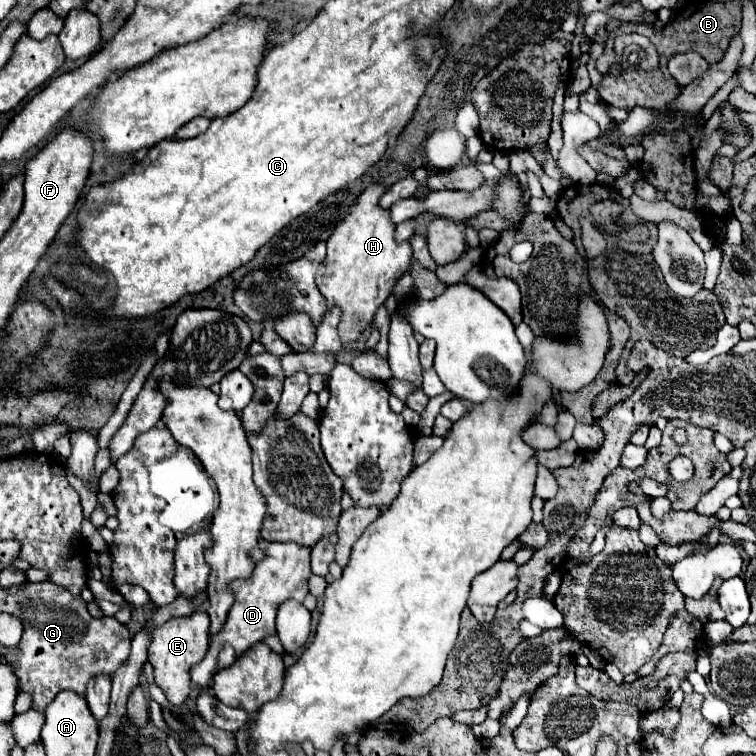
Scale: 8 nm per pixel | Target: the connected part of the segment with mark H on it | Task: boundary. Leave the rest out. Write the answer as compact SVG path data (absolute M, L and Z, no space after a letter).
M372 183L354 199L354 203L348 207L348 215L332 231L326 261L318 269L316 283L324 293L328 307L338 305L342 309L342 319L338 325L342 343L356 341L360 333L370 327L376 309L388 299L394 285L408 271L412 261L410 241L396 243L396 225L392 225L388 209L378 205L384 191L386 187L382 183Z

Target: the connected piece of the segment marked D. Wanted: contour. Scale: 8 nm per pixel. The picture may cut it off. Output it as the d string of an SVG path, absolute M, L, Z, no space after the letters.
M262 539L260 549L264 551L266 557L256 563L254 573L248 579L236 579L236 583L230 583L230 591L234 593L234 603L228 611L228 619L220 629L220 633L212 635L206 657L190 669L192 683L200 689L210 687L212 677L216 675L216 669L218 669L218 655L226 643L234 647L236 657L244 655L254 643L276 633L274 619L276 619L276 609L280 607L282 601L292 599L294 595L302 595L302 601L304 601L304 597L308 595L306 581L312 575L308 547L302 547L298 543L272 543Z

